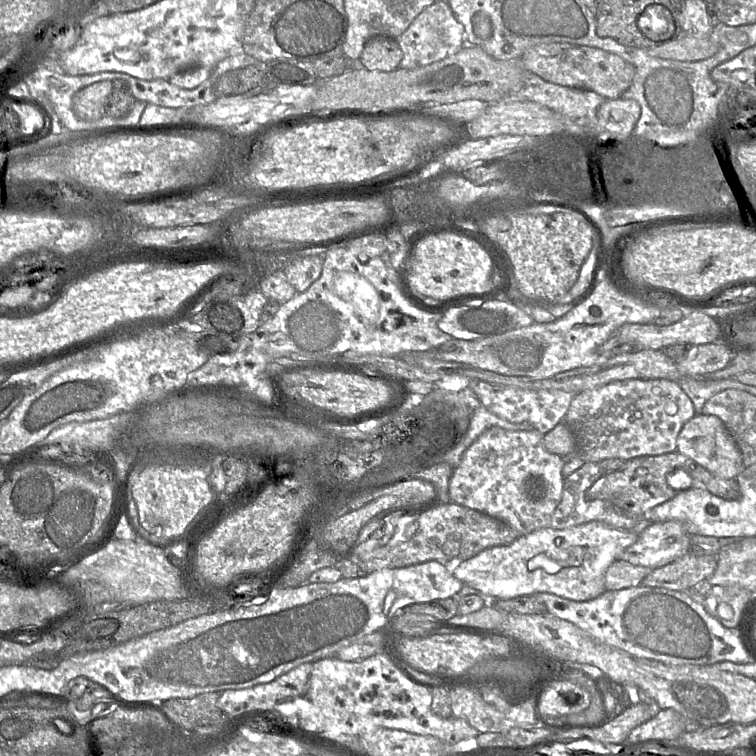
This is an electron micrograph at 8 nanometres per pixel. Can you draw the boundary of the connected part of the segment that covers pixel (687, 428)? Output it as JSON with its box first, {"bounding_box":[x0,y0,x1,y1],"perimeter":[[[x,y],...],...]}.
{"bounding_box":[677,414,745,479],"perimeter":[[[695,414],[682,427],[677,437],[677,451],[710,471],[725,478],[736,479],[745,469],[741,452],[721,419],[714,415]]]}

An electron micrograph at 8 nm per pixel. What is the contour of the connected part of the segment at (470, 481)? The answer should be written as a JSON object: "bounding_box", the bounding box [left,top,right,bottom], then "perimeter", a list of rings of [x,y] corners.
{"bounding_box":[448,429,564,536],"perimeter":[[[487,429],[453,468],[448,486],[450,502],[498,519],[519,536],[550,527],[551,517],[562,496],[564,458],[544,447],[543,436],[536,429]]]}

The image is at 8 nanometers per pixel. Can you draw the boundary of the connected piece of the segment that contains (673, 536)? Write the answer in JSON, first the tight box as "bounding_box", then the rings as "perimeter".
{"bounding_box":[619,521,691,569],"perimeter":[[[678,521],[654,522],[645,527],[637,541],[619,560],[649,569],[664,566],[691,551],[687,527]]]}

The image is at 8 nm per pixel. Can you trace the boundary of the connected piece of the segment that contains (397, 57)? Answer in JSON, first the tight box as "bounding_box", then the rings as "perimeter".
{"bounding_box":[358,35,402,72],"perimeter":[[[378,35],[366,43],[358,61],[367,70],[390,72],[400,66],[402,58],[396,39]]]}

